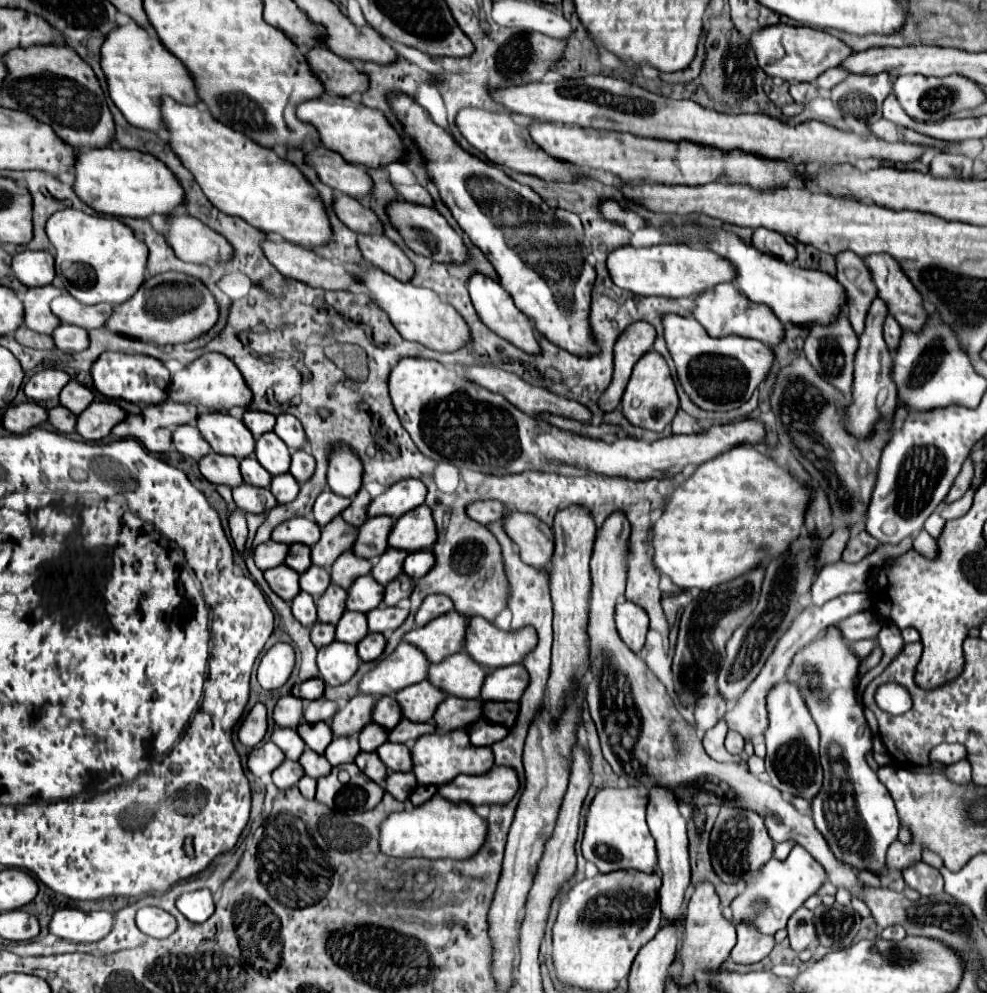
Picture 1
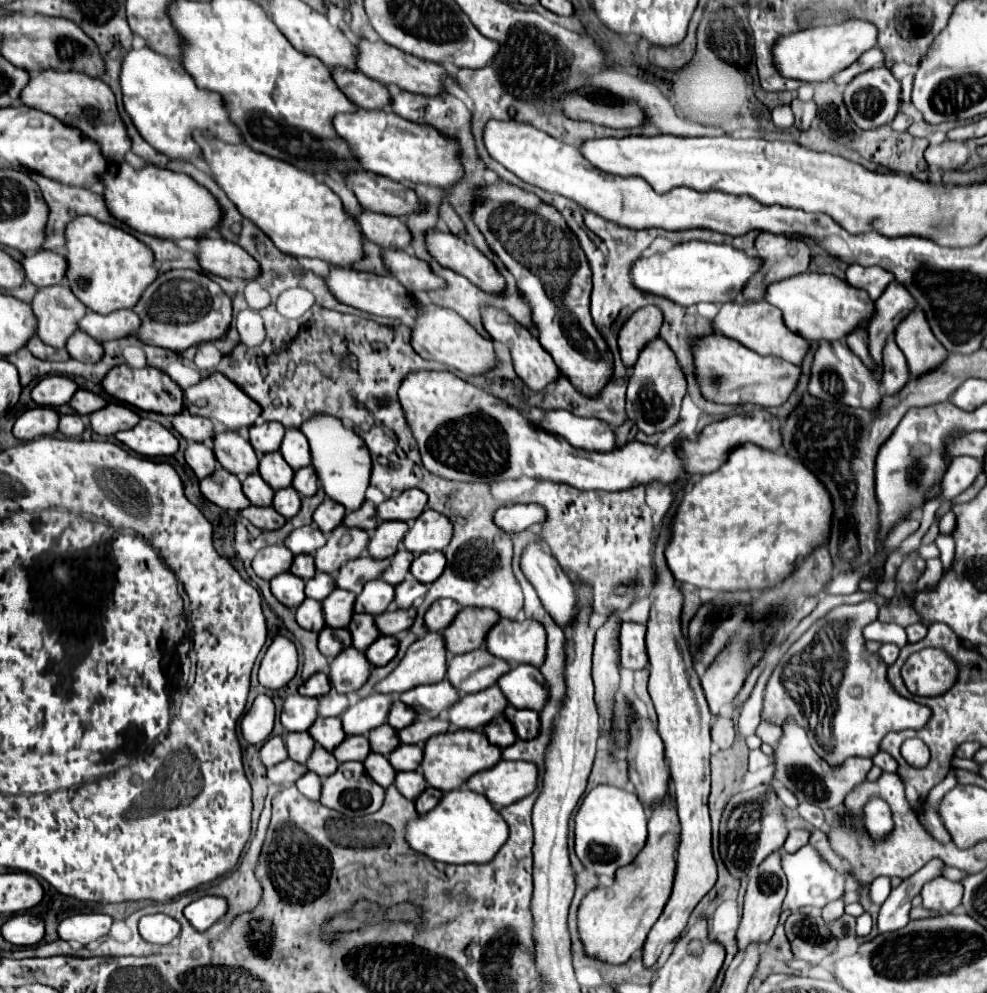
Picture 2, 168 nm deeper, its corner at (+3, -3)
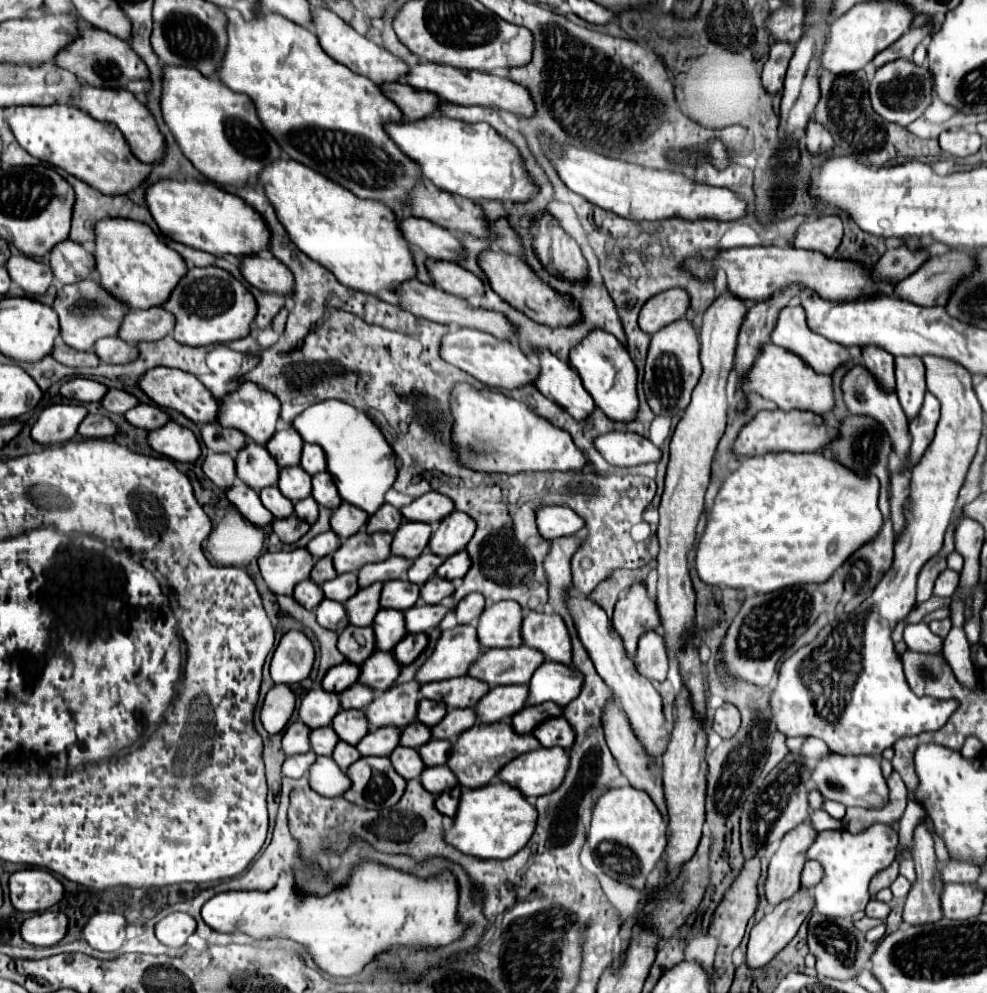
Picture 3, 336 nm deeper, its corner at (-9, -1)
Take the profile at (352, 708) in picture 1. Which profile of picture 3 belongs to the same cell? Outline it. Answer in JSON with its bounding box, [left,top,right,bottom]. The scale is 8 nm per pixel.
[365,682,417,730]

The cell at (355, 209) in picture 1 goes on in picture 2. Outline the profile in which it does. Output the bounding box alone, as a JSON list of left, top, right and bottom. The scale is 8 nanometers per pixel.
[359,210,411,250]

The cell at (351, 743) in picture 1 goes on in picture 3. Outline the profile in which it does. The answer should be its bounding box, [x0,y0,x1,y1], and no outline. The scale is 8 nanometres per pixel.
[355,726,401,756]

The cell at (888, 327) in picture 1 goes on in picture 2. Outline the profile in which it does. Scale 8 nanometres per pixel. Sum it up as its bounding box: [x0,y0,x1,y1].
[881,338,909,394]

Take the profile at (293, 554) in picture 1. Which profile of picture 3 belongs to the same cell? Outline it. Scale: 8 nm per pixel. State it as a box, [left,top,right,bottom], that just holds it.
[311,556,337,584]

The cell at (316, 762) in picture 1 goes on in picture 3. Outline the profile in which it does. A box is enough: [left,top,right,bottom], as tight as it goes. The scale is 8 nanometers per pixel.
[333,742,361,770]

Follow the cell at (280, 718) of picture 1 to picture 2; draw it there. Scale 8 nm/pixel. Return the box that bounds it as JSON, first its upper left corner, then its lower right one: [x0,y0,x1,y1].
[281,694,317,732]

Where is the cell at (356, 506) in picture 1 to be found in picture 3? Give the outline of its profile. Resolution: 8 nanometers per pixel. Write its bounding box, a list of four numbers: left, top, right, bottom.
[367,504,401,534]

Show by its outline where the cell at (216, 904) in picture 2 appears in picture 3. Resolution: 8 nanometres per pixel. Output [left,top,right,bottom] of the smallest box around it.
[201,862,465,976]

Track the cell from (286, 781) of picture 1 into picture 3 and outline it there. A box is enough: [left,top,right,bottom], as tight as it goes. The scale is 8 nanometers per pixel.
[283,752,315,778]

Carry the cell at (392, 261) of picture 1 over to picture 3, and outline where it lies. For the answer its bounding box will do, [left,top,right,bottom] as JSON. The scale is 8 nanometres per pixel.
[425,258,483,298]

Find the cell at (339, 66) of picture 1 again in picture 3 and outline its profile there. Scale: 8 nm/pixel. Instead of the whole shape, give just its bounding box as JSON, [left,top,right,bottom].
[379,82,439,118]

